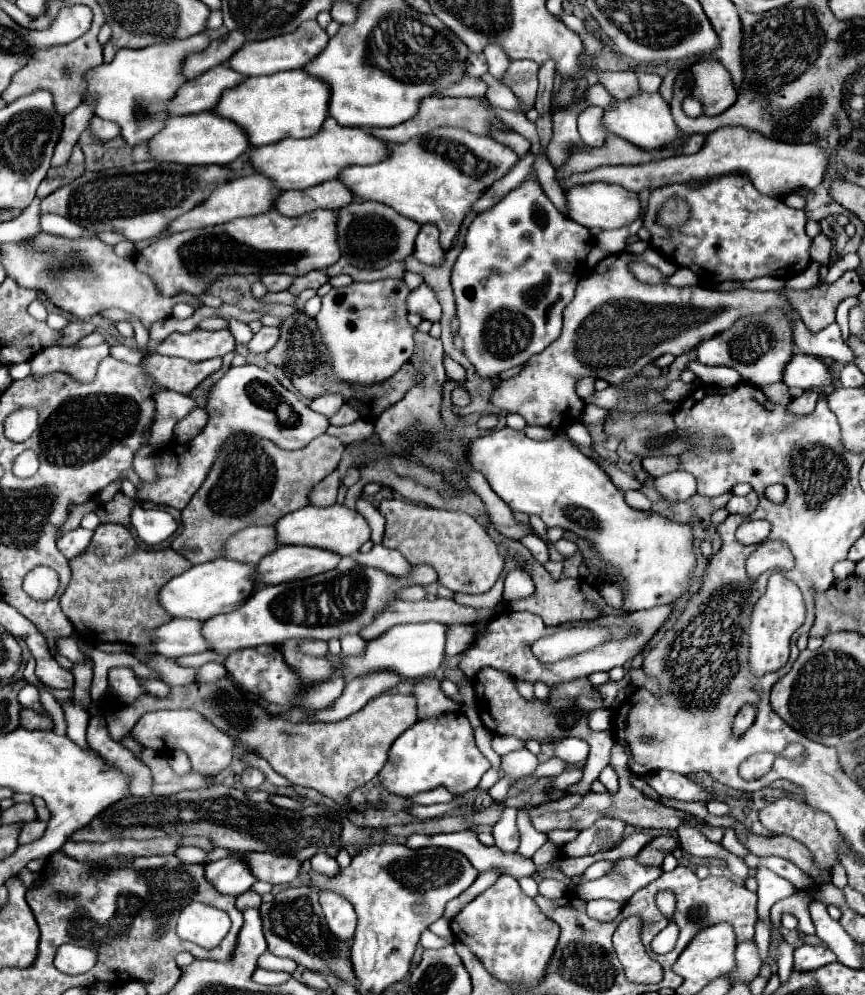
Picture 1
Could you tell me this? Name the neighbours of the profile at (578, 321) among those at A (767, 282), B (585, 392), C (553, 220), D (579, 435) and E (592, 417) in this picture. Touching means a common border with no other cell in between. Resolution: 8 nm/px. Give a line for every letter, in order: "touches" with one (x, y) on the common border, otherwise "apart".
A: touches (758, 289)
B: touches (576, 390)
C: touches (561, 322)
D: touches (571, 423)
E: touches (582, 412)

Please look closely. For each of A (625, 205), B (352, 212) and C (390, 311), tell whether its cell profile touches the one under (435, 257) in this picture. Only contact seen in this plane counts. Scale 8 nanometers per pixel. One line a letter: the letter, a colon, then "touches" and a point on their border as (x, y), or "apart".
A: apart
B: touches (415, 239)
C: apart

